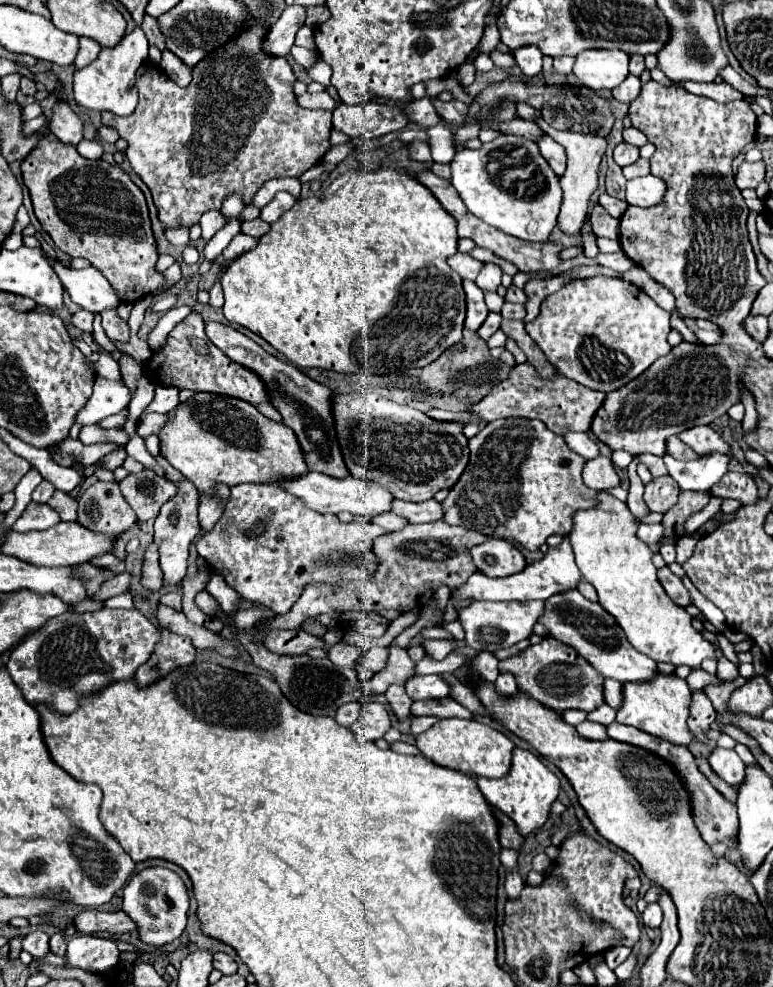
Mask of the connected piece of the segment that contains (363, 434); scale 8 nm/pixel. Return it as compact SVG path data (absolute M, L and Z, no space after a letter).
M355 393L355 395L333 395L331 399L331 411L335 419L335 431L339 439L339 447L345 459L345 465L349 473L357 479L369 479L377 481L381 487L389 489L395 499L403 501L427 501L431 499L439 489L451 489L457 479L461 477L463 469L469 461L469 447L467 437L463 435L463 425L455 421L435 421L427 417L425 413L397 405L379 393Z

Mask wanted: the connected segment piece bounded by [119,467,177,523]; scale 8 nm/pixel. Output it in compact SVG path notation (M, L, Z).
M147 467L139 473L127 475L119 481L119 487L141 523L155 519L161 505L177 495L177 485L173 481Z

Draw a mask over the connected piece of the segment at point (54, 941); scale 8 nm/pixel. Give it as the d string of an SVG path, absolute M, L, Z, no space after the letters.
M55 933L49 941L51 945L51 951L55 955L65 955L65 949L67 949L67 939L65 939L65 933Z

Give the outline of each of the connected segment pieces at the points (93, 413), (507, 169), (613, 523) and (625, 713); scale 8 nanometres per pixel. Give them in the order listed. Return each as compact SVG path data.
M103 377L95 379L95 391L87 405L77 413L75 423L79 425L95 425L97 421L119 413L131 401L129 389L123 383L115 383Z
M501 135L479 149L465 149L451 161L451 183L467 209L485 223L525 241L547 241L559 215L559 177L539 155L535 141Z
M597 491L595 501L597 501L595 507L579 509L577 513L573 513L573 529L569 533L569 541L571 541L575 561L577 561L577 567L583 575L583 579L589 581L597 589L599 603L617 619L617 623L623 627L629 643L637 651L651 657L653 661L667 661L673 665L689 665L691 669L697 669L705 659L717 661L719 649L713 643L709 643L697 629L693 629L691 615L685 613L683 607L675 605L667 597L667 593L663 591L661 583L657 581L657 575L655 575L657 569L651 563L653 553L637 537L639 521L633 517L629 507L623 501L609 495L607 491Z
M657 671L649 681L623 683L623 701L617 711L617 721L625 725L633 725L649 735L667 739L675 745L689 745L693 739L687 727L689 703L691 703L691 689L687 681L677 677L675 673L665 675Z

